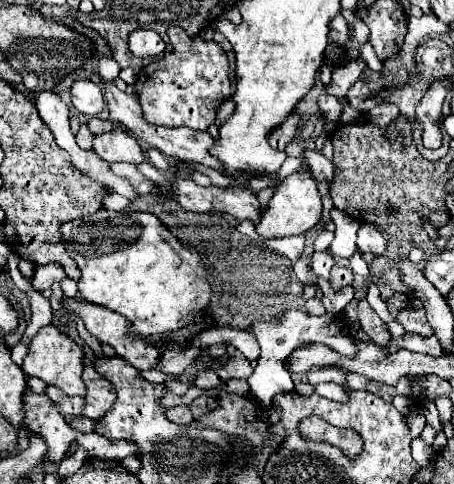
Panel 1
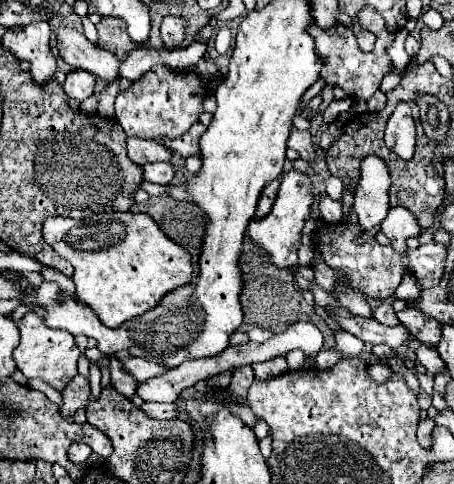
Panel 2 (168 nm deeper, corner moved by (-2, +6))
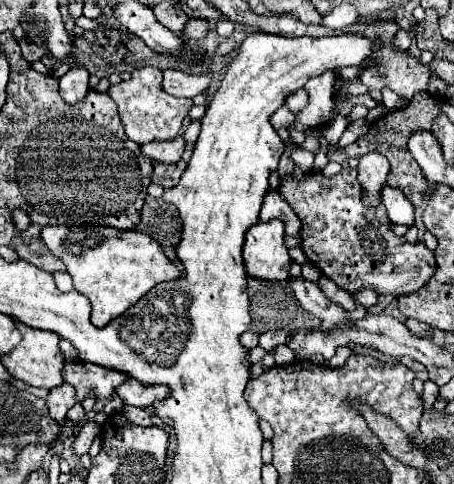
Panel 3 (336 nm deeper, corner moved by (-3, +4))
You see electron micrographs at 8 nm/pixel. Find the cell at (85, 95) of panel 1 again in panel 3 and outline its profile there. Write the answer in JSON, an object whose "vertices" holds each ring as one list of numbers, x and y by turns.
{"vertices":[[71,66,67,74,59,80,59,94,65,102,79,102,89,92,89,72,83,66]]}

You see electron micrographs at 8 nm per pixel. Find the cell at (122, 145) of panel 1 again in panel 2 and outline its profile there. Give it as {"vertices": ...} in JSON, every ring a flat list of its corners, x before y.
{"vertices":[[128,138,128,158,144,166,148,162,168,162,172,152,156,140,142,140,142,138]]}

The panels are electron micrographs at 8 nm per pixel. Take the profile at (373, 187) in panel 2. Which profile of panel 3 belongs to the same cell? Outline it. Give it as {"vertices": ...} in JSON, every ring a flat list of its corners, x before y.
{"vertices":[[369,152,361,156,359,160,359,182,365,188,365,202,367,206,379,206,379,190,385,184,387,172,389,172,389,162,383,154,379,152]]}

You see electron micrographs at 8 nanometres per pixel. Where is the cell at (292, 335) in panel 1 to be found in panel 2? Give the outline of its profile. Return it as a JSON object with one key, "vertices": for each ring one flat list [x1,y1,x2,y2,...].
{"vertices":[[336,328,332,330,332,336,336,340,336,350,348,358,348,356,360,356,362,354,362,348,364,348,364,342,360,338,356,338,354,334,350,334,348,330,344,328]]}

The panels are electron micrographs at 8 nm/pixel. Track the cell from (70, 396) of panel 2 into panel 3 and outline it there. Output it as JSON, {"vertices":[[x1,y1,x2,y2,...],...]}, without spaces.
{"vertices":[[61,384,57,388,53,388,49,392,49,396,45,398,45,404,49,408,49,416,55,420,55,422,61,422,65,420,67,416,67,410,75,404,75,388,67,386,67,384]]}

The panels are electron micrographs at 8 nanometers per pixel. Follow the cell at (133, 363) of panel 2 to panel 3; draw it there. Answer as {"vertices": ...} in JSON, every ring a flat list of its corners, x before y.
{"vertices":[[69,360,63,366,63,380,75,388,77,402,83,402,87,396,95,396,95,400,107,400,113,396,115,386,129,378,115,374,113,370,81,362]]}

